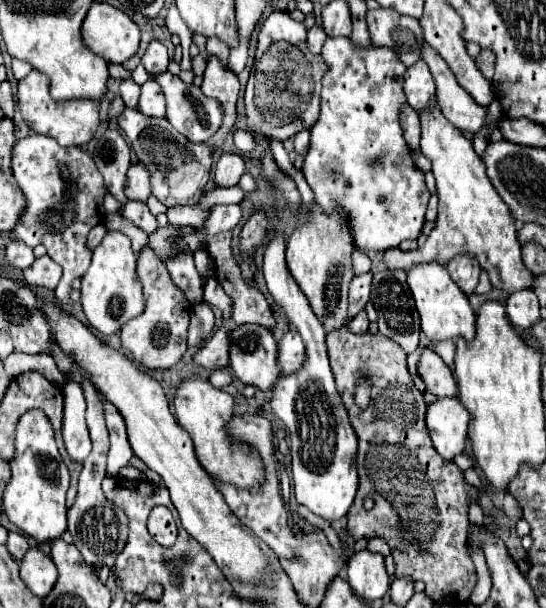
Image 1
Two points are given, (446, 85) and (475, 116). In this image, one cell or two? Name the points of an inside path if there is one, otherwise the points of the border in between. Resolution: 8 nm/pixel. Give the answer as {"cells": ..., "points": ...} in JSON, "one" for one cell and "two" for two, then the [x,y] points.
{"cells":"one","points":[[458,103]]}

